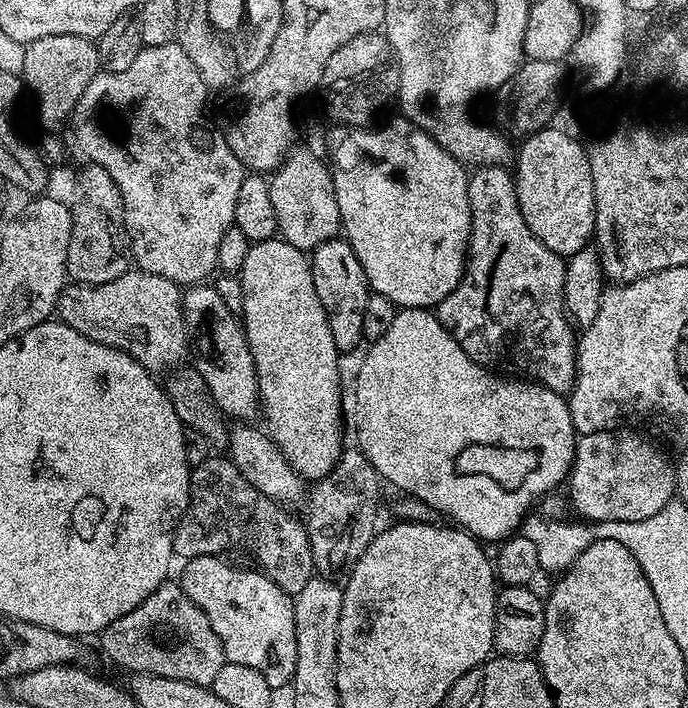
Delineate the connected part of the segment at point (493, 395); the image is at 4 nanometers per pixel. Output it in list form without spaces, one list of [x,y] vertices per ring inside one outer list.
[[[402,308],[397,311],[394,322],[390,326],[390,330],[386,330],[386,334],[380,340],[371,341],[369,351],[365,351],[364,361],[362,362],[361,370],[357,375],[357,380],[354,385],[354,397],[355,405],[354,412],[356,412],[356,432],[360,435],[360,444],[358,444],[359,451],[364,453],[364,457],[374,466],[374,470],[380,475],[381,481],[393,484],[396,488],[401,488],[405,497],[412,497],[414,499],[421,499],[422,502],[426,502],[426,505],[432,507],[434,510],[441,513],[444,518],[451,521],[453,525],[459,526],[463,531],[467,532],[470,536],[475,536],[477,540],[481,542],[487,542],[487,540],[496,540],[495,542],[503,542],[513,535],[519,529],[520,525],[524,523],[526,517],[533,511],[534,506],[539,505],[540,499],[547,494],[547,492],[555,492],[569,479],[569,472],[572,468],[572,460],[575,458],[576,441],[578,439],[578,433],[572,426],[572,419],[570,418],[570,410],[568,409],[568,401],[563,395],[549,388],[543,388],[541,384],[535,382],[529,382],[524,378],[516,378],[520,380],[507,380],[504,376],[495,376],[495,371],[489,370],[485,365],[474,362],[470,358],[470,354],[466,354],[462,350],[462,346],[458,346],[458,342],[450,335],[447,330],[442,326],[442,322],[436,317],[435,311],[425,310],[422,308]]]

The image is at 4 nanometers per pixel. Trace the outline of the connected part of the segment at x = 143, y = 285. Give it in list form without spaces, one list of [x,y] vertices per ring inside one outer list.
[[[139,270],[124,272],[114,282],[105,284],[73,283],[65,287],[56,303],[55,315],[61,324],[78,330],[86,338],[98,342],[102,346],[110,346],[130,354],[144,369],[153,374],[167,373],[181,363],[184,355],[190,352],[190,333],[184,325],[184,302],[181,285],[173,280],[162,278],[158,274],[150,274]]]

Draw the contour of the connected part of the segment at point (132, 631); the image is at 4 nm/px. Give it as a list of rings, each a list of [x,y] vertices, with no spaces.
[[[176,582],[160,584],[158,590],[154,590],[146,602],[134,606],[130,614],[114,618],[114,622],[99,633],[99,640],[101,650],[128,674],[161,676],[210,686],[226,662],[214,626],[210,626],[206,614],[186,598]]]

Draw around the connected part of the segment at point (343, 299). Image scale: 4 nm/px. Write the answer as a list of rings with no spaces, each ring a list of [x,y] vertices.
[[[337,238],[322,242],[322,246],[312,249],[310,253],[314,290],[318,290],[318,302],[326,310],[330,322],[330,334],[334,334],[334,346],[341,353],[351,352],[361,347],[362,317],[366,311],[366,302],[370,295],[368,279],[358,262],[358,254],[348,245],[347,240]]]

